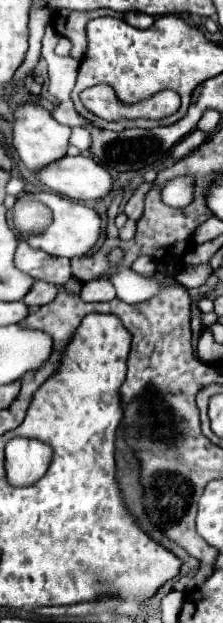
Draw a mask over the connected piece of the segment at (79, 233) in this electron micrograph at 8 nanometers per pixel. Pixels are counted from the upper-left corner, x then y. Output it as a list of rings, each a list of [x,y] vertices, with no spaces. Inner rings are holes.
[[[37,192],[37,194],[23,194],[19,196],[19,200],[39,200],[43,202],[45,206],[51,208],[53,212],[53,222],[51,226],[45,230],[45,234],[39,234],[39,236],[29,236],[29,238],[23,238],[23,236],[17,236],[19,240],[25,240],[31,248],[37,248],[37,250],[43,250],[47,254],[53,254],[53,256],[65,256],[65,258],[73,258],[73,256],[85,256],[97,242],[99,238],[99,226],[101,226],[101,218],[99,214],[93,210],[93,208],[87,208],[75,200],[69,200],[61,194],[53,194],[53,192]]]

